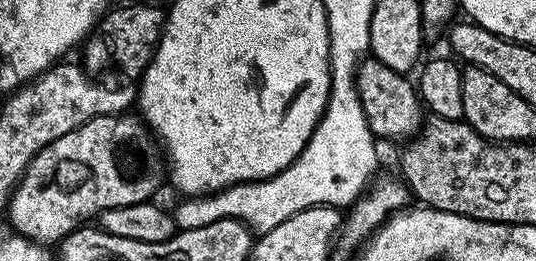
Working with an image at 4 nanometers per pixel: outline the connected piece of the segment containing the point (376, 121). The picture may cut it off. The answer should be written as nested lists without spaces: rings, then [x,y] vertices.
[[[367,57],[358,64],[358,96],[364,109],[364,117],[370,126],[370,132],[379,140],[409,140],[418,134],[424,122],[424,107],[415,84],[410,83],[401,71],[388,69],[379,59]]]

